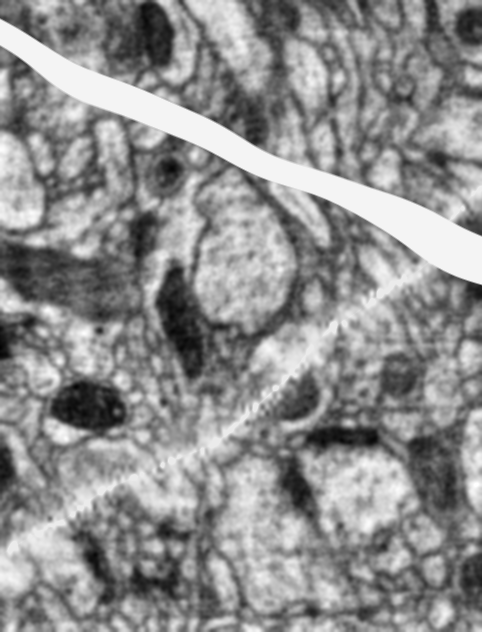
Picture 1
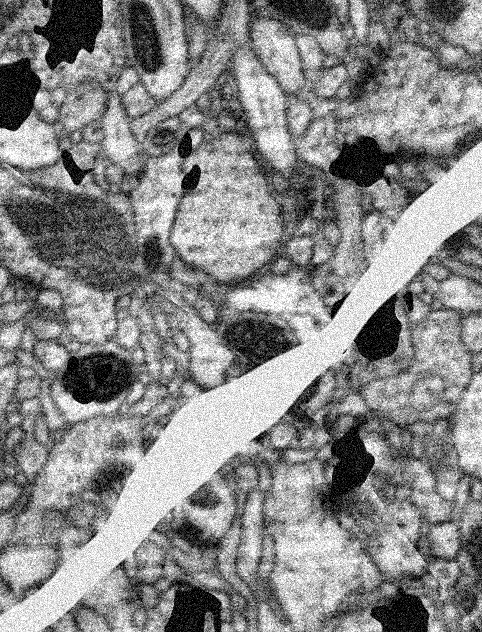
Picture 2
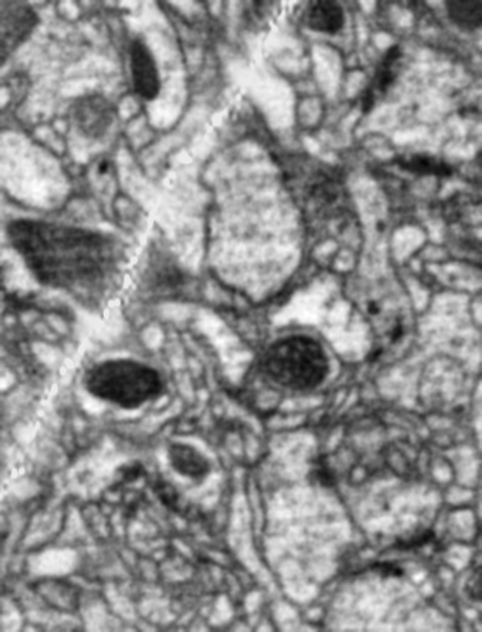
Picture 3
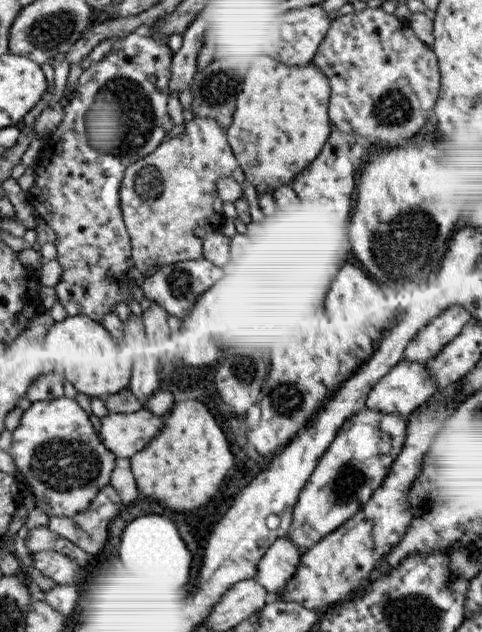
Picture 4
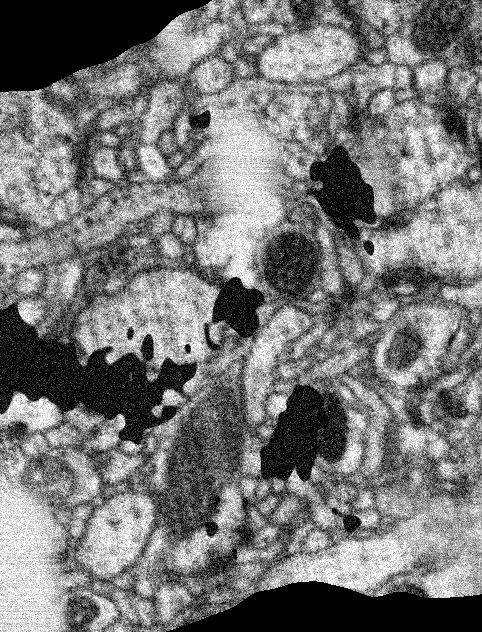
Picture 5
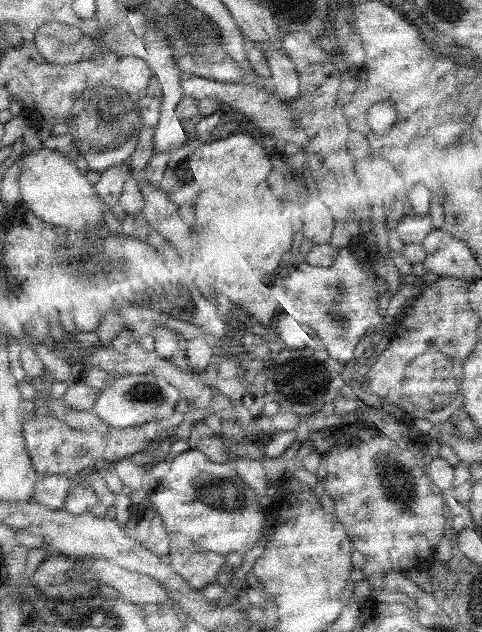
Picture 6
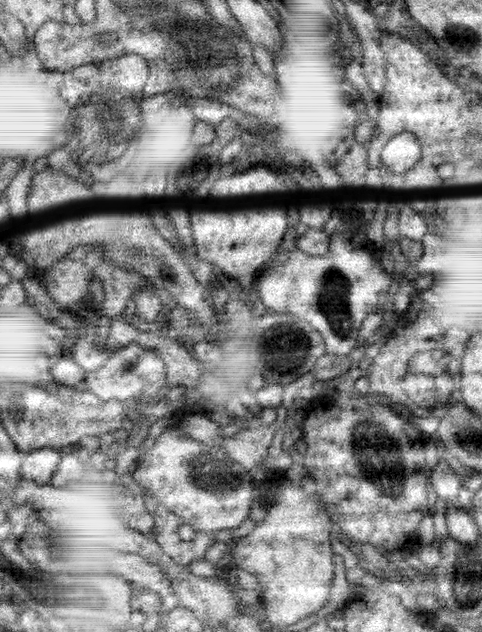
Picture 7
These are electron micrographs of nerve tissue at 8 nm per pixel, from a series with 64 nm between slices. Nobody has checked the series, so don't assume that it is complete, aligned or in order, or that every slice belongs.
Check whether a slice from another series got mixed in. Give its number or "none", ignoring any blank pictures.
4

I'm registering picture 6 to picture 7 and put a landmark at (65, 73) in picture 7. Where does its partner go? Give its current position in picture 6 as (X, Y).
(62, 68)

